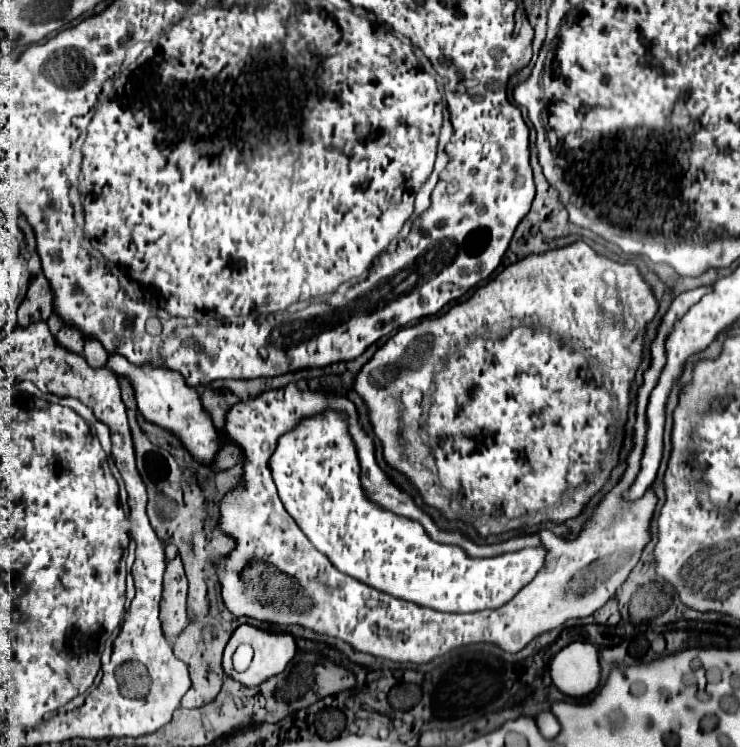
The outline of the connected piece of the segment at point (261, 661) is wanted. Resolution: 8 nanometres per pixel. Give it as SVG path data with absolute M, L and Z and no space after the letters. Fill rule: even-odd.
M243 624L243 626L239 626L235 630L233 638L225 646L225 652L223 652L223 670L225 670L227 676L231 676L233 680L237 680L243 686L259 686L265 680L269 680L271 676L277 676L277 674L285 672L287 666L291 664L293 656L295 656L295 640L289 634L265 632L265 630L259 630L259 628L251 626L251 624ZM239 644L249 644L253 648L253 660L251 660L251 666L245 672L235 672L233 666L231 666L231 656L237 650Z

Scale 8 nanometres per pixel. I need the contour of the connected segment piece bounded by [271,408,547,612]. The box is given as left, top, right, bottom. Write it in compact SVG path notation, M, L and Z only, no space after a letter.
M329 408L317 412L299 420L293 430L283 434L271 458L271 472L285 510L307 534L311 544L323 552L341 572L369 586L377 586L379 590L395 594L397 598L411 600L441 612L479 612L487 608L499 608L507 604L523 586L527 586L545 566L547 548L543 544L517 552L505 552L493 558L473 558L457 544L435 542L425 532L421 522L397 516L371 500L361 484L357 446L349 434L349 416L341 410Z

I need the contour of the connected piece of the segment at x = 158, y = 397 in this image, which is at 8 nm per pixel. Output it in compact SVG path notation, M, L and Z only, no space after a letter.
M109 354L107 360L107 368L113 370L119 378L129 380L129 384L135 390L135 398L137 398L137 408L139 412L151 420L153 424L165 426L165 430L173 430L173 434L179 434L183 446L201 462L209 464L215 456L215 452L219 450L217 446L217 430L209 418L209 414L205 414L205 410L201 410L201 402L199 402L199 390L193 386L187 386L183 376L179 372L173 372L169 368L159 368L153 364L131 364L127 358L119 356L119 354Z

